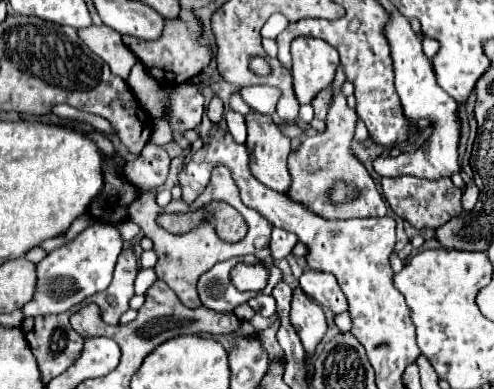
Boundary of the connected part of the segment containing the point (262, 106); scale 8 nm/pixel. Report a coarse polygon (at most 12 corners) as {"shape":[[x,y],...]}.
{"shape":[[270,86],[242,88],[244,102],[262,114],[276,110]]}

